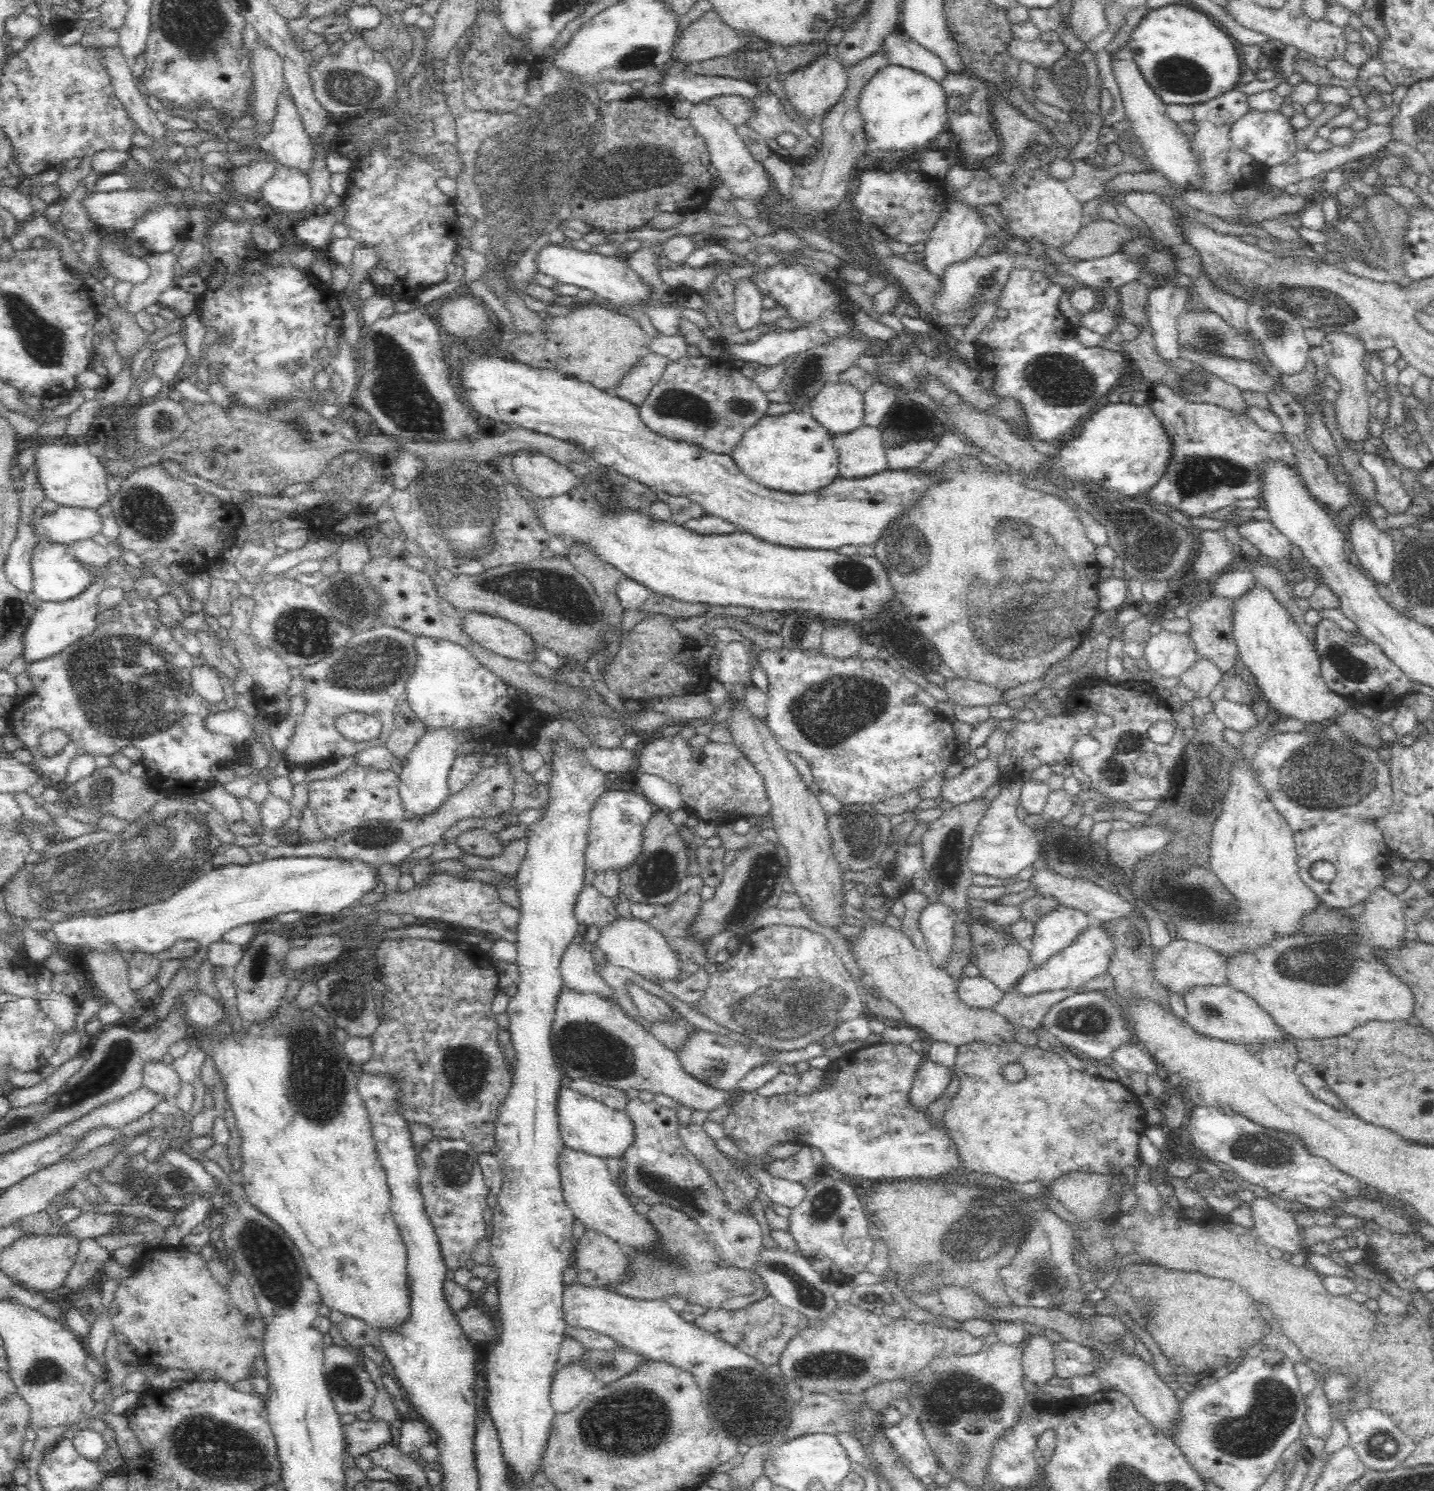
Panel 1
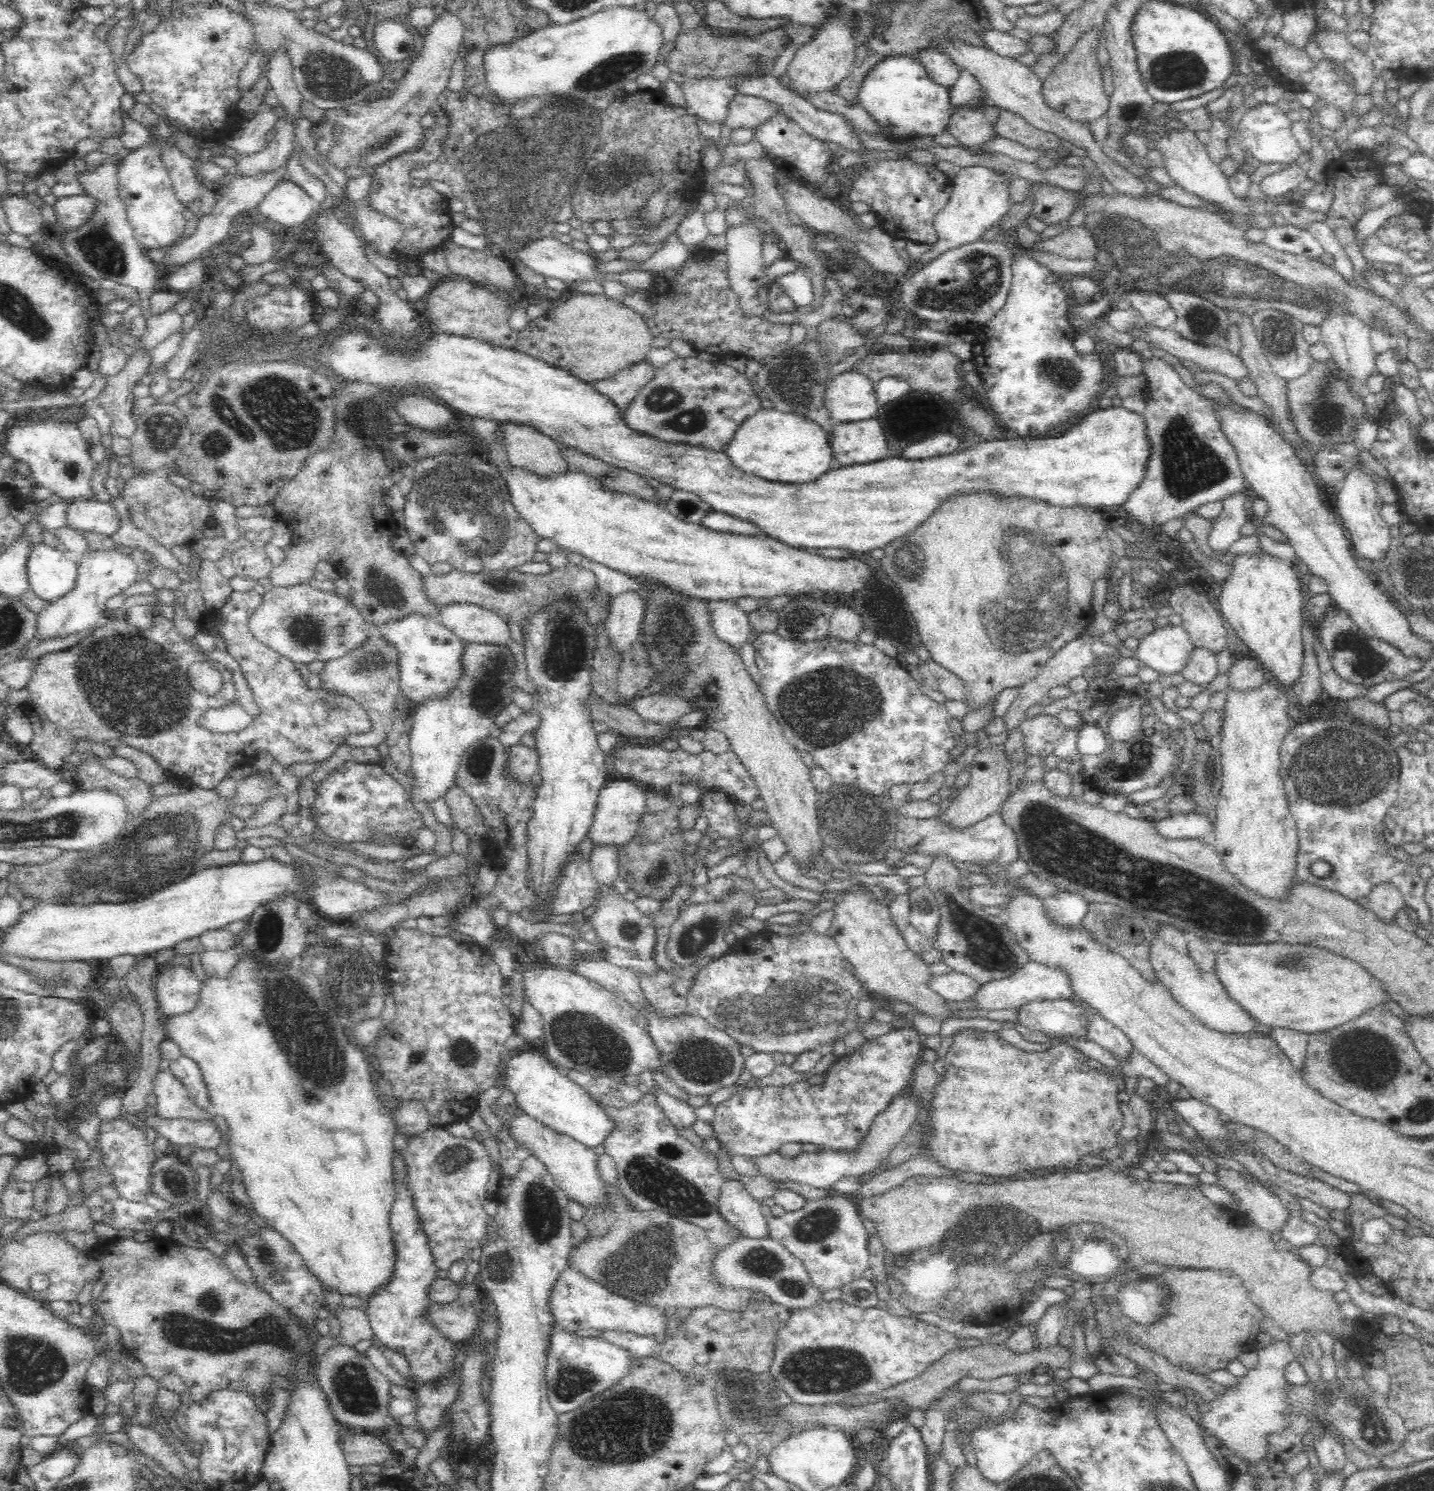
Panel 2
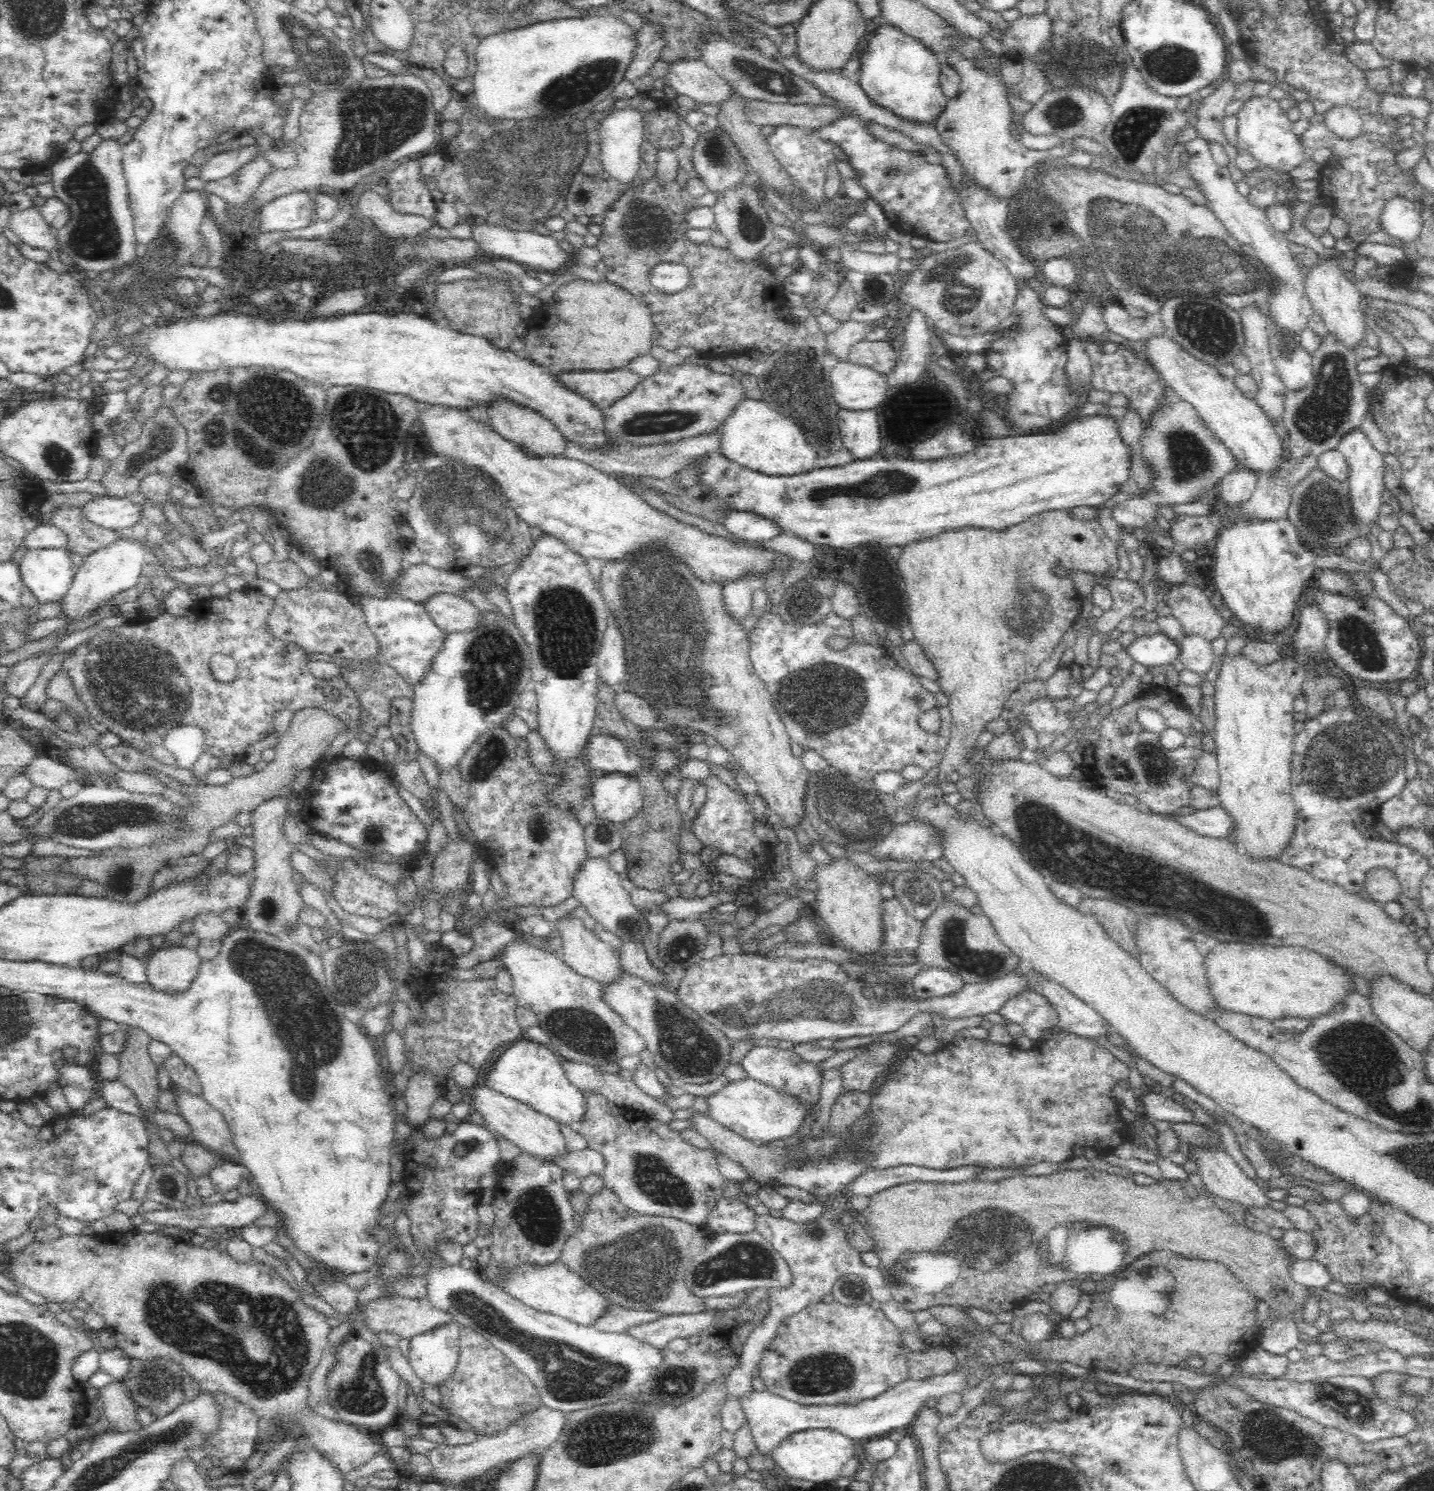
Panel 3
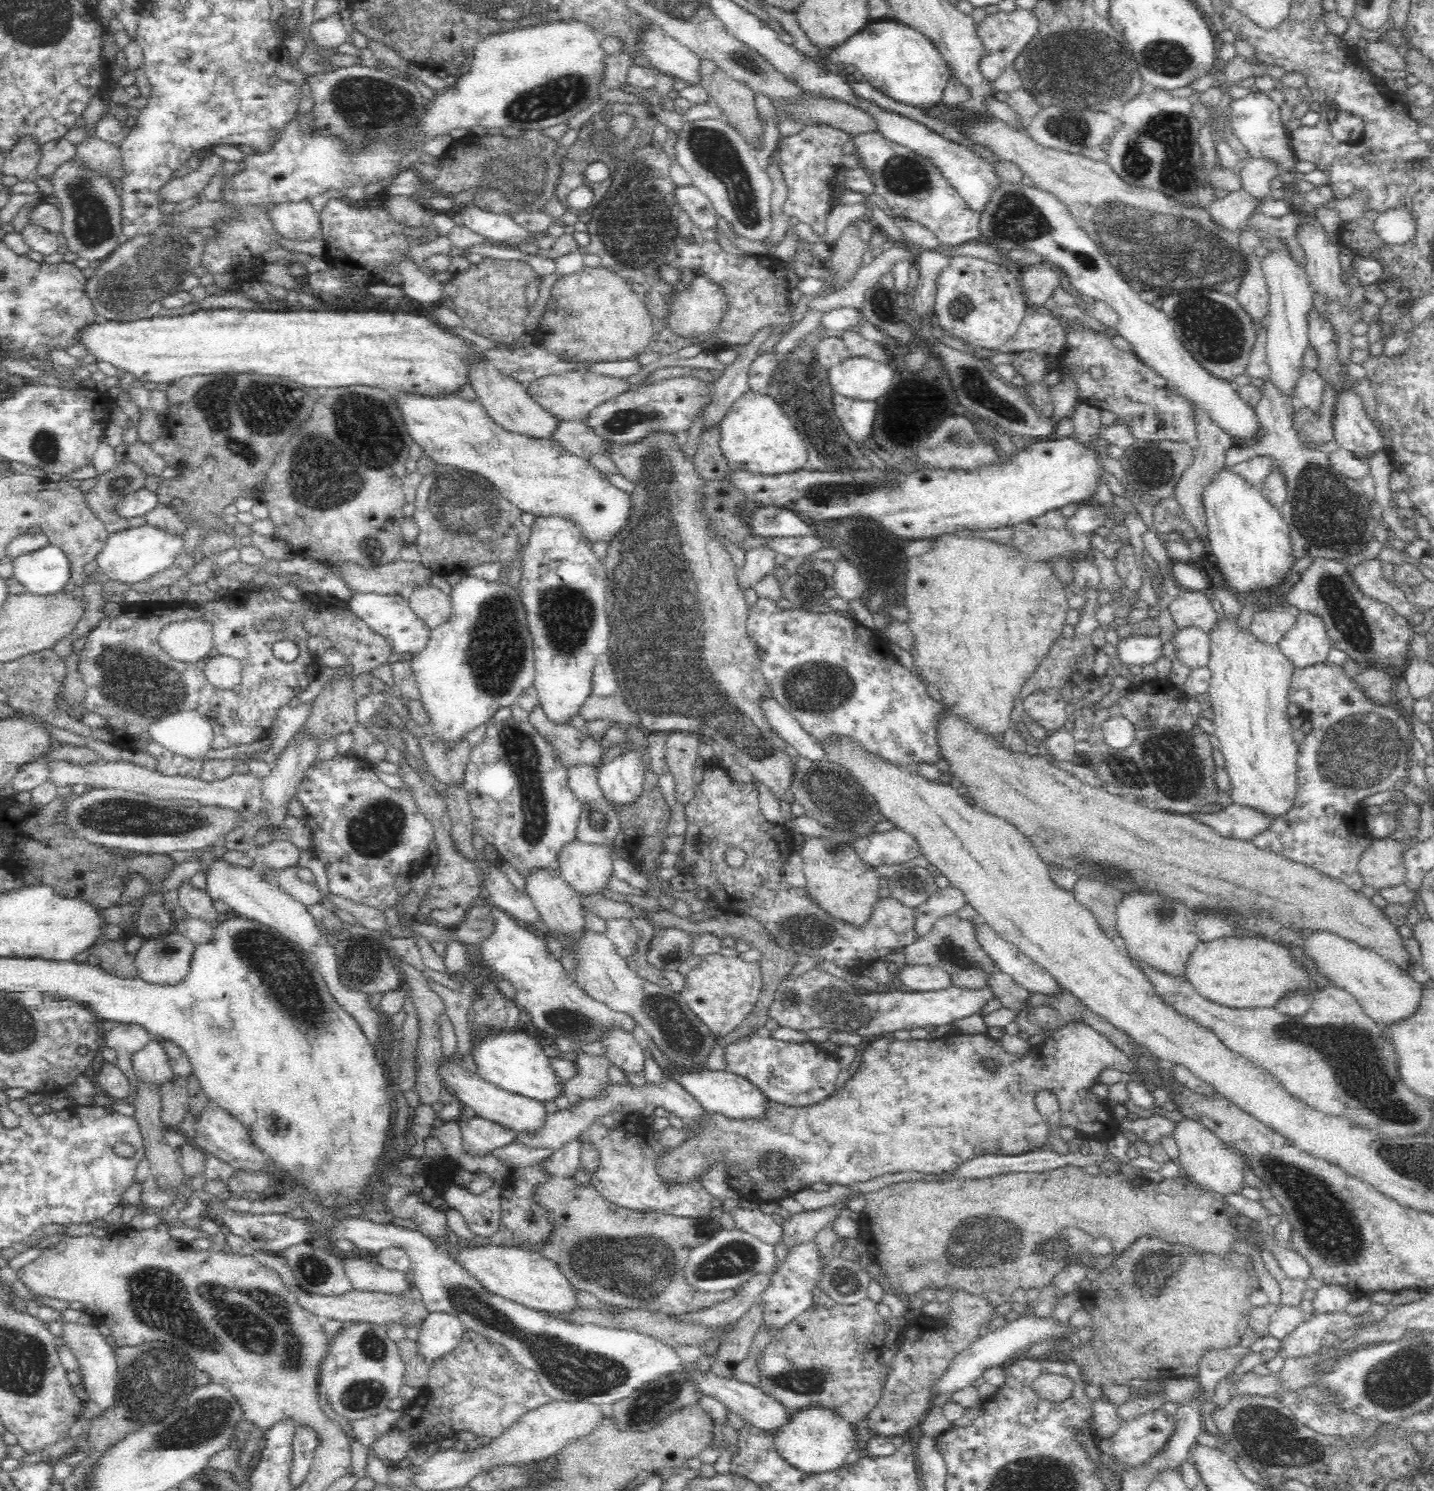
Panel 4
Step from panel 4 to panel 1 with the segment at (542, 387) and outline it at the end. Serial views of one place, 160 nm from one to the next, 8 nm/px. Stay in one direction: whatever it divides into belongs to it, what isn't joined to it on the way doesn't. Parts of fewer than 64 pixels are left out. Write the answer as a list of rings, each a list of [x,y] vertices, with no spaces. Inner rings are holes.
[[[649,351],[629,374],[623,376],[619,386],[614,388],[617,397],[640,406],[648,399],[652,388],[658,385],[670,364],[668,357]]]

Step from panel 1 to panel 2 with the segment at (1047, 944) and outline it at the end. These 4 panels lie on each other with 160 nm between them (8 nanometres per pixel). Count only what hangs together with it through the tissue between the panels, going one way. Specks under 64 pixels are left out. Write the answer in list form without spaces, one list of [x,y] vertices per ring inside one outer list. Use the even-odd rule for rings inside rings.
[[[1066,890],[1058,893],[1042,901],[1044,917],[1061,930],[1082,930],[1090,904],[1075,893]]]

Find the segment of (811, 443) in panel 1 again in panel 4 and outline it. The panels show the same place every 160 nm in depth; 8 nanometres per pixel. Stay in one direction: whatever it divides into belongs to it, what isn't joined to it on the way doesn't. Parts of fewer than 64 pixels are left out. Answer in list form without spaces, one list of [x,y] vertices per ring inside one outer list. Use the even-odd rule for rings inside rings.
[[[752,391],[742,394],[719,428],[719,445],[730,469],[777,475],[806,468],[808,450],[800,430],[782,413],[771,394]]]

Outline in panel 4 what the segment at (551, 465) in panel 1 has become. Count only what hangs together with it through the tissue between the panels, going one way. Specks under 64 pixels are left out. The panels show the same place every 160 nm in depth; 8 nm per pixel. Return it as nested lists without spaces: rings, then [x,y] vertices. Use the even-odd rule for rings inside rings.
[[[482,364],[474,368],[469,376],[469,382],[477,394],[480,405],[488,412],[488,417],[498,424],[498,427],[510,433],[528,436],[530,439],[553,440],[560,421],[529,396],[526,386],[502,375],[491,364],[486,366]]]

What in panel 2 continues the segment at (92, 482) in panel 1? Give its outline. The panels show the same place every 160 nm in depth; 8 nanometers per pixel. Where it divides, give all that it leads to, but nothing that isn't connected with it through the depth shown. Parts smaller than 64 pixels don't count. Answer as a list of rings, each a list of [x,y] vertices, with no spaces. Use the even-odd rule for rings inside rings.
[[[21,421],[10,425],[4,432],[5,434],[5,448],[4,453],[12,456],[14,459],[22,459],[30,465],[32,469],[32,481],[39,486],[48,488],[52,495],[64,500],[77,501],[92,501],[94,500],[94,490],[92,490],[92,476],[97,464],[92,461],[90,452],[88,451],[90,445],[83,439],[82,433],[79,428],[72,422],[37,422],[34,421]]]

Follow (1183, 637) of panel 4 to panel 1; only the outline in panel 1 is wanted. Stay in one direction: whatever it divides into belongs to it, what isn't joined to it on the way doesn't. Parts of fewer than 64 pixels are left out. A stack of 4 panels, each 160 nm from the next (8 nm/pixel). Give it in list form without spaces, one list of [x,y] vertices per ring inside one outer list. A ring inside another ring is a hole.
[[[1200,658],[1190,670],[1186,670],[1179,678],[1181,684],[1190,690],[1195,698],[1207,698],[1222,677],[1223,674],[1216,666]]]

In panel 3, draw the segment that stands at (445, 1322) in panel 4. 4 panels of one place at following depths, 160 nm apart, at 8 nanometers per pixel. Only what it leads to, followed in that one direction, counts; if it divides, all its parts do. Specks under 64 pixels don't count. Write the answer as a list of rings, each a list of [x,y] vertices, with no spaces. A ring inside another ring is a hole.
[[[454,1324],[410,1340],[407,1357],[422,1383],[440,1391],[453,1380],[461,1356],[459,1338],[460,1326]]]

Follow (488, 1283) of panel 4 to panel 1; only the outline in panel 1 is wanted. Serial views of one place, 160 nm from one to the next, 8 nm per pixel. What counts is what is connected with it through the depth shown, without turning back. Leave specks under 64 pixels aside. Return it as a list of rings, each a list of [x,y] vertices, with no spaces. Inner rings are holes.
[[[574,1282],[565,1286],[563,1291],[563,1314],[568,1326],[588,1328],[610,1336],[616,1345],[646,1356],[652,1362],[667,1363],[689,1372],[702,1394],[702,1406],[711,1420],[711,1427],[718,1440],[727,1438],[746,1446],[762,1443],[770,1445],[770,1442],[779,1439],[788,1430],[795,1403],[791,1400],[787,1388],[772,1388],[772,1384],[779,1382],[781,1376],[770,1373],[768,1367],[757,1358],[749,1356],[730,1342],[699,1328],[694,1322],[685,1322],[666,1300],[640,1300],[616,1291],[588,1288]]]

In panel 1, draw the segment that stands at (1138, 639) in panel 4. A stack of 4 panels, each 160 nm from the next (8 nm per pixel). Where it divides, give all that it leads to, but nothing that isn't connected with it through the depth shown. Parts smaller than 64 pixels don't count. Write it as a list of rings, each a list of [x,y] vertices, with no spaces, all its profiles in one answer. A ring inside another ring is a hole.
[[[1162,629],[1144,645],[1144,657],[1154,674],[1179,678],[1200,660],[1188,634]]]

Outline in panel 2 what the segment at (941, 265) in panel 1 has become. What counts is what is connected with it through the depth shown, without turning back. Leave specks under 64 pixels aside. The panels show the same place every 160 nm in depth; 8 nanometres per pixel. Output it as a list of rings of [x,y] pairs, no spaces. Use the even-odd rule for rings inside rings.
[[[972,166],[961,169],[958,176],[952,181],[952,192],[950,198],[940,212],[936,213],[933,227],[936,231],[936,240],[931,244],[928,251],[922,253],[917,264],[930,264],[938,256],[942,256],[948,250],[960,248],[964,244],[972,244],[982,238],[984,232],[988,232],[1012,206],[1010,203],[1010,192],[1008,186],[1013,180],[1012,176],[1006,174],[1001,176],[988,168]]]

